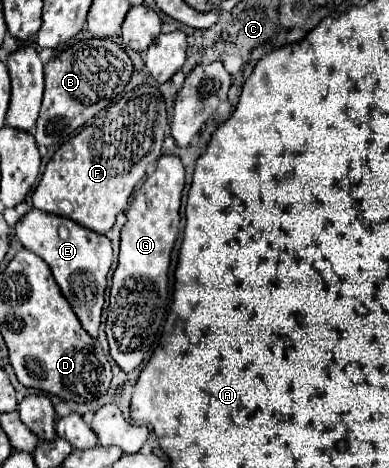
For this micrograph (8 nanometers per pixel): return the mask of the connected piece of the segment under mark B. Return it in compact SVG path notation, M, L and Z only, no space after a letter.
M82 40L44 64L46 90L34 128L38 146L60 146L68 142L100 110L114 106L132 76L132 62L122 46L112 40Z

